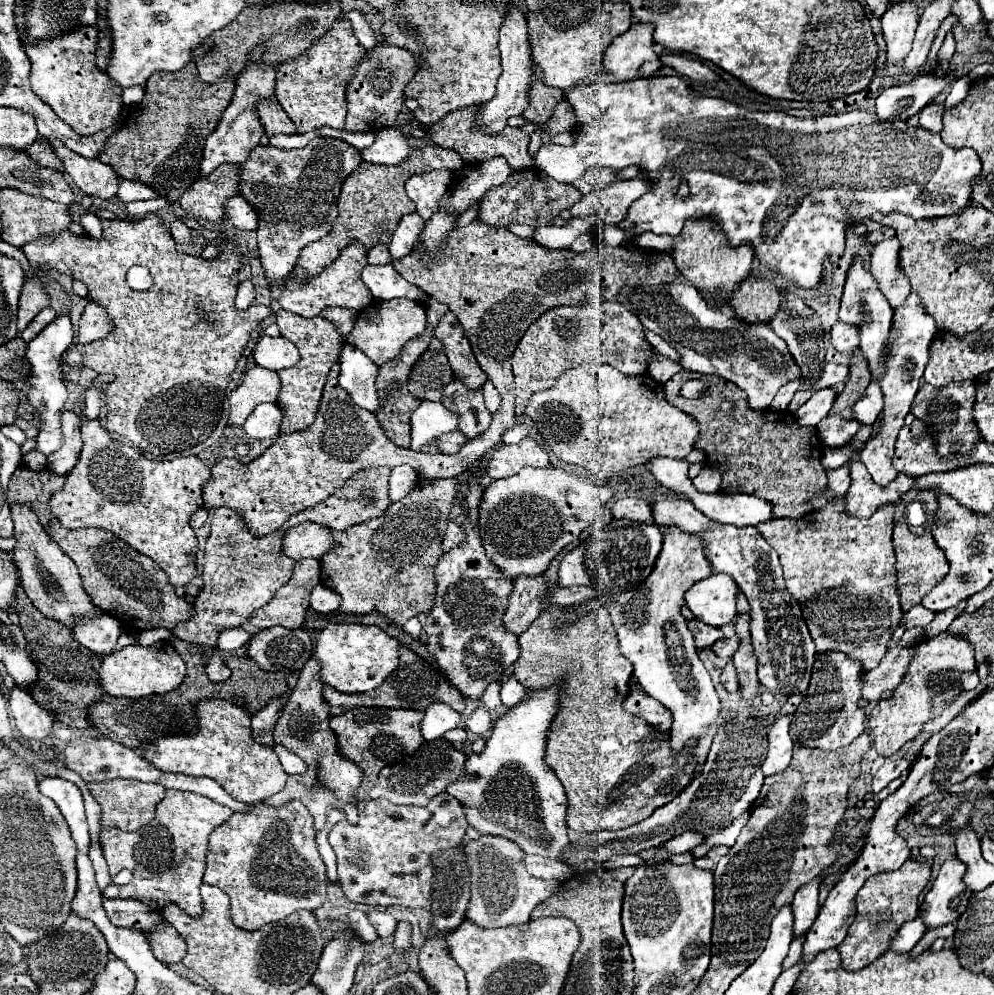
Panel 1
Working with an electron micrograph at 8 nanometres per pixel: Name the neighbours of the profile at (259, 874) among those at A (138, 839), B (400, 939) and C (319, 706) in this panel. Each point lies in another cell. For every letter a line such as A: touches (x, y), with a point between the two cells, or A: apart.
A: touches (207, 844)
B: apart
C: touches (301, 803)

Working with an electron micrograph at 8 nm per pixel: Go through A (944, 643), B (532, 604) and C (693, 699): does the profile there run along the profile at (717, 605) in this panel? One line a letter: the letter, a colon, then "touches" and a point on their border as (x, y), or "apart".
A: apart
B: apart
C: touches (693, 584)

